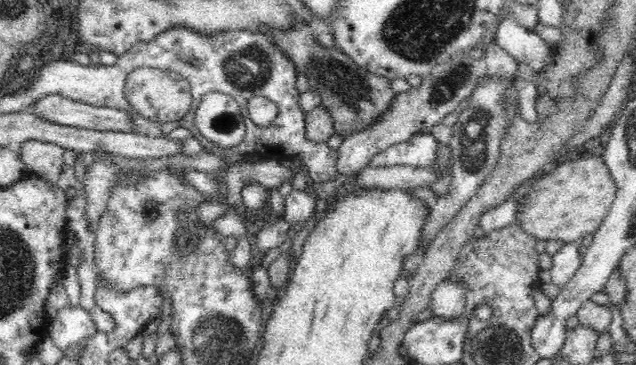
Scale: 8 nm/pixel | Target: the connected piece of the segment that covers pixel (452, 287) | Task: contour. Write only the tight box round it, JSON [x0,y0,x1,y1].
[430,278,465,319]

